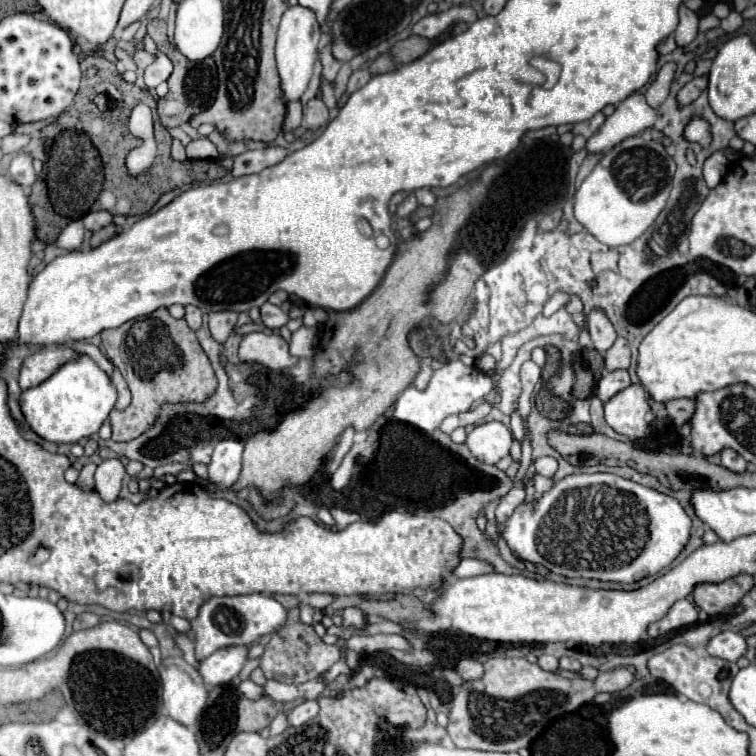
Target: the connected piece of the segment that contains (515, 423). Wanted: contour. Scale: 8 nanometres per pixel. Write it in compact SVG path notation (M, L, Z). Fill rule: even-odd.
M512 413L510 417L512 417L512 425L510 425L512 435L514 435L516 441L522 443L522 441L524 441L524 423L522 423L522 417L520 417L518 413Z

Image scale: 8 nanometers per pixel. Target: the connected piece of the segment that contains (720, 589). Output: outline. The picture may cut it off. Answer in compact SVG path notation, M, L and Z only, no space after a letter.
M736 575L722 583L698 585L694 589L694 601L710 617L726 615L752 587L754 587L754 577Z

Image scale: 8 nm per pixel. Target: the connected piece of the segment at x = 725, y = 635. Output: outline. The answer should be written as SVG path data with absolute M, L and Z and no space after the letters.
M722 631L708 643L708 653L726 661L738 661L746 655L746 639L734 631Z

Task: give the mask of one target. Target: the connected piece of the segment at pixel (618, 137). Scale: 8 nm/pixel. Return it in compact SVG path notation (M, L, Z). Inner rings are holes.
M632 93L628 99L618 103L616 111L606 119L600 131L588 139L586 151L606 151L620 143L622 139L652 127L656 119L658 111L648 107L644 95Z

